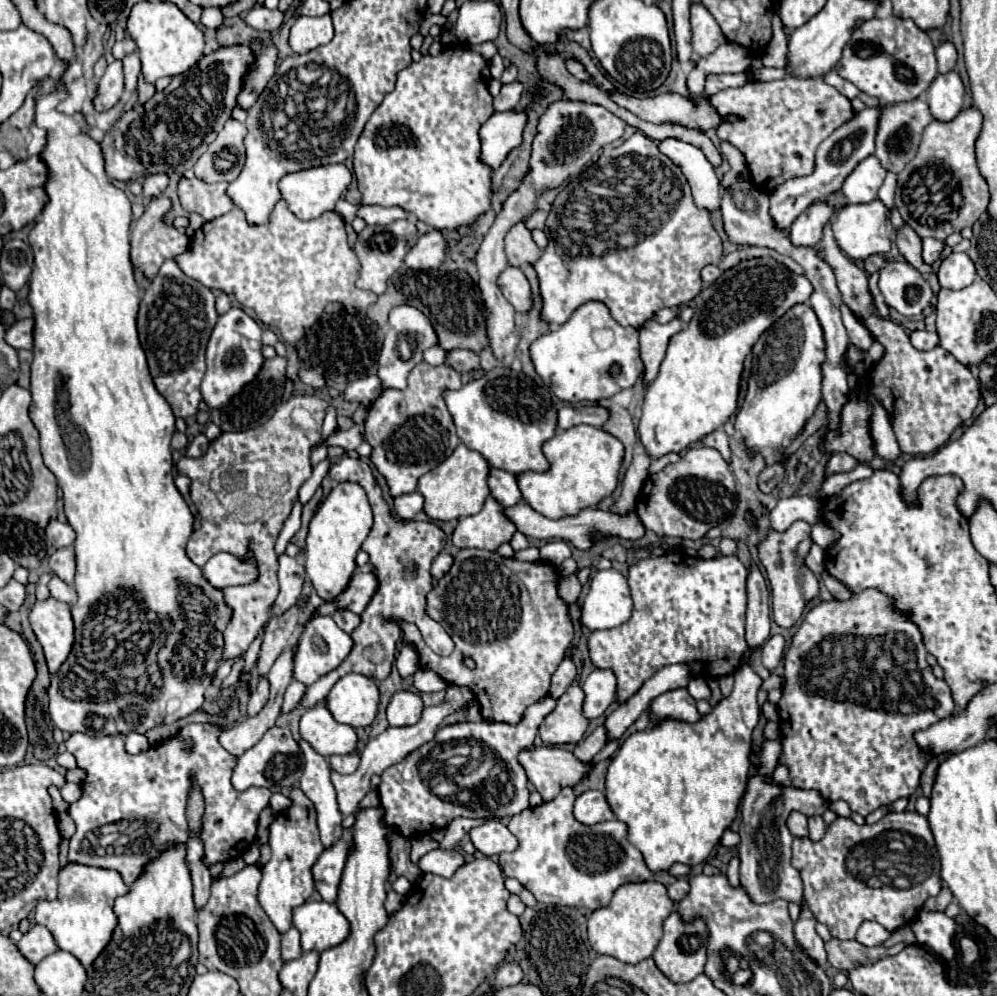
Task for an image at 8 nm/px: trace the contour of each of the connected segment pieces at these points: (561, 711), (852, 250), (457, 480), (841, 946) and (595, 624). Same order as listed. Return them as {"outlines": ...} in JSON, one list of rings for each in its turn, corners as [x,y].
{"outlines":[[[[570,685],[566,693],[558,699],[556,709],[542,721],[540,737],[546,745],[580,743],[588,729],[588,719],[584,717],[584,691],[580,685]]],[[[874,199],[870,203],[858,203],[858,205],[844,205],[842,211],[838,211],[836,219],[832,221],[832,233],[838,243],[838,247],[850,257],[850,259],[866,259],[874,253],[888,253],[892,245],[892,225],[890,225],[890,209],[880,201]]],[[[460,443],[444,463],[422,475],[422,479],[418,481],[418,493],[422,493],[426,499],[426,515],[436,521],[452,521],[476,515],[490,495],[490,487],[486,487],[486,475],[490,475],[490,463],[478,451],[472,451],[464,443]]],[[[830,939],[826,943],[826,953],[828,953],[828,963],[832,967],[836,967],[838,971],[852,971],[854,967],[862,967],[862,965],[872,965],[876,963],[878,959],[882,957],[888,957],[888,955],[894,955],[898,951],[902,951],[906,945],[900,943],[900,945],[894,945],[894,947],[884,947],[884,945],[878,945],[878,947],[864,947],[862,943],[858,943],[856,939],[850,939],[850,941],[840,941],[840,939]]],[[[614,569],[598,571],[582,603],[582,623],[590,631],[620,627],[630,619],[632,599],[626,577]]]]}

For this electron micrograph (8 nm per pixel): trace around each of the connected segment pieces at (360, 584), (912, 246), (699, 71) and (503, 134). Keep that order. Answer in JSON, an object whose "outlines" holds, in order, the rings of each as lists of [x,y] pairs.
{"outlines":[[[[356,573],[346,585],[346,591],[342,591],[342,595],[336,595],[330,601],[324,601],[320,607],[316,607],[310,613],[308,621],[318,615],[334,615],[334,611],[338,609],[350,609],[354,613],[362,613],[370,597],[374,595],[376,587],[378,587],[378,581],[374,573]]],[[[908,225],[902,231],[898,231],[896,245],[898,245],[898,251],[904,255],[904,259],[910,265],[914,265],[922,275],[932,273],[932,267],[928,263],[922,263],[922,239]]],[[[724,43],[712,55],[700,57],[696,61],[692,71],[688,73],[688,81],[686,81],[688,91],[694,93],[694,95],[702,95],[706,75],[712,75],[712,73],[718,73],[718,75],[722,75],[722,73],[740,73],[750,63],[752,63],[752,57],[744,47],[740,47],[736,43]]],[[[522,111],[494,113],[480,129],[482,139],[482,161],[492,169],[498,169],[506,155],[520,147],[522,133],[526,127],[526,115]]]]}

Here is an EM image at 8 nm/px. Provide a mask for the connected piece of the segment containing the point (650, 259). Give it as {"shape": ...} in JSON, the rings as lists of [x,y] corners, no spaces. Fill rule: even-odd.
{"shape":[[[640,131],[620,147],[604,151],[592,167],[558,193],[546,221],[546,233],[550,243],[534,269],[544,299],[542,319],[550,325],[566,323],[586,301],[602,301],[620,325],[640,329],[660,309],[690,303],[702,289],[700,269],[722,257],[722,241],[712,227],[710,211],[696,207],[680,167],[658,151],[654,139]]]}

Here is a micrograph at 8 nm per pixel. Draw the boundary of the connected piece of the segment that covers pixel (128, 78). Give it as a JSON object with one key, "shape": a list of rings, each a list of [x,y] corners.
{"shape":[[[132,53],[126,59],[122,59],[122,67],[124,67],[124,89],[128,93],[132,93],[132,91],[136,91],[136,83],[138,83],[138,75],[140,75],[138,55]]]}

